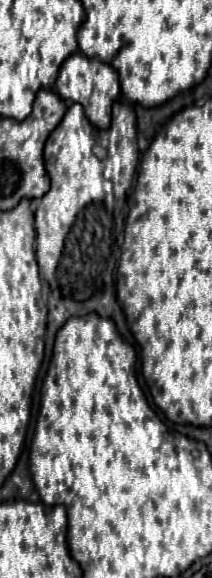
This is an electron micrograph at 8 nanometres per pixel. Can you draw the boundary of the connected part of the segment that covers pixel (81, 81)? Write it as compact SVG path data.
M76 52L72 54L60 68L58 80L54 84L54 90L58 96L66 102L76 102L82 104L86 118L100 130L110 128L110 118L112 118L112 106L120 96L120 82L118 74L110 64L100 62L98 58L86 58L84 54Z

